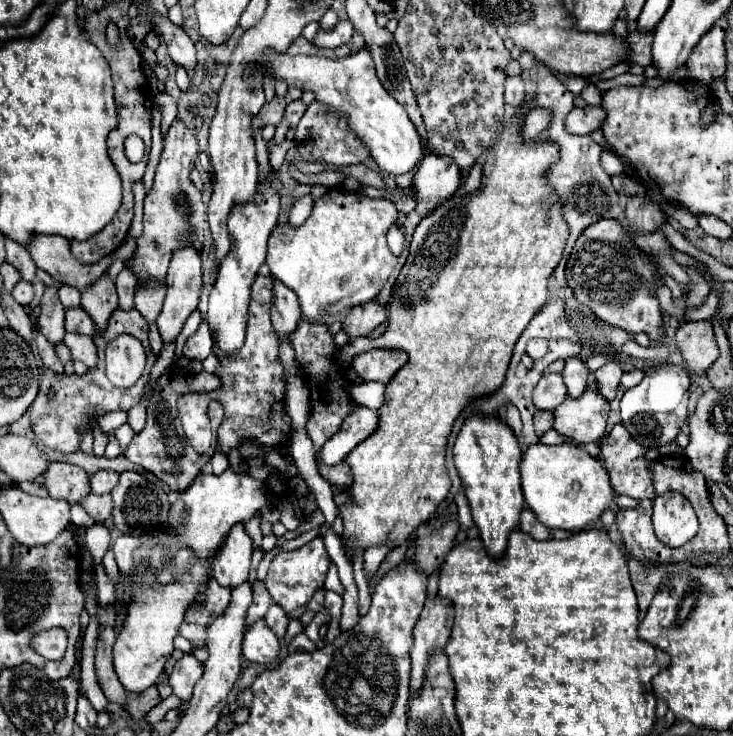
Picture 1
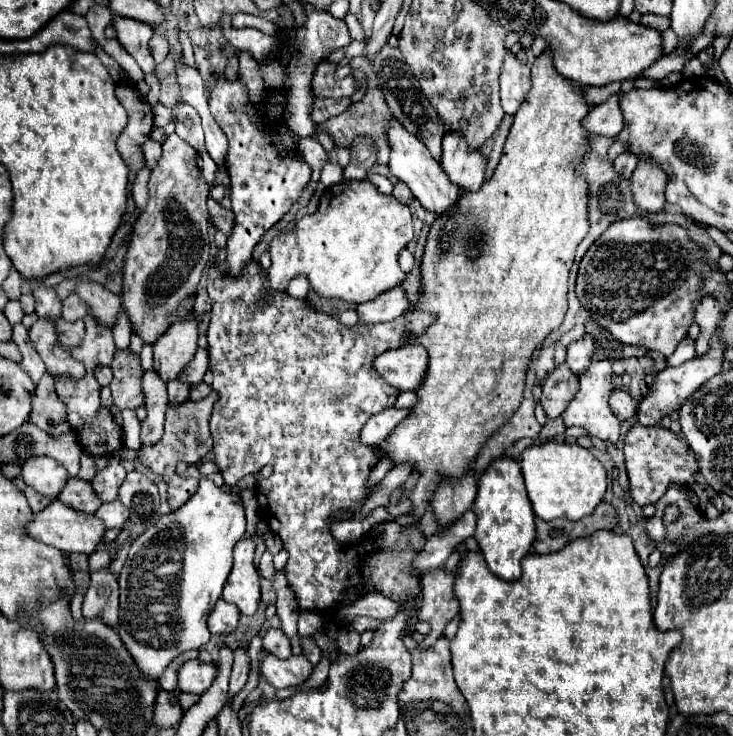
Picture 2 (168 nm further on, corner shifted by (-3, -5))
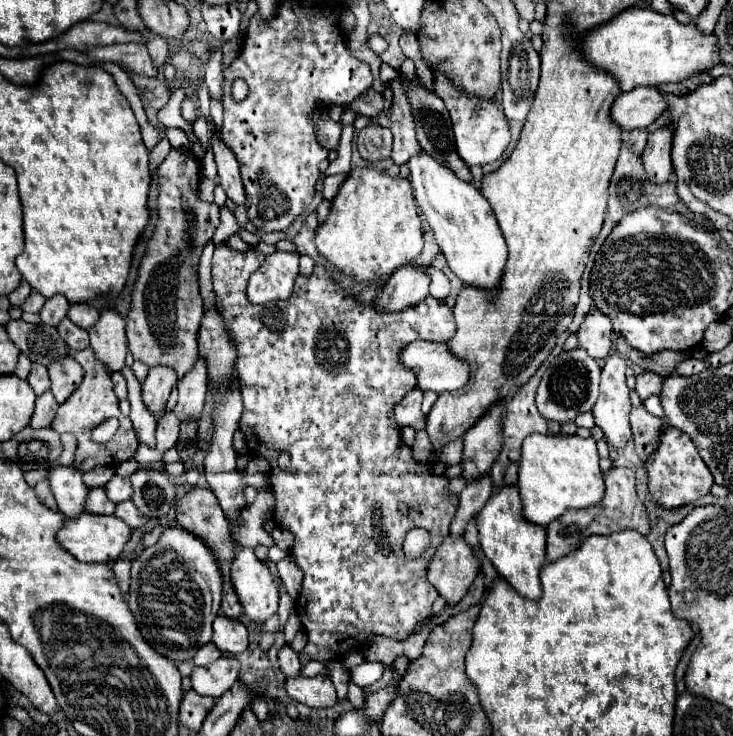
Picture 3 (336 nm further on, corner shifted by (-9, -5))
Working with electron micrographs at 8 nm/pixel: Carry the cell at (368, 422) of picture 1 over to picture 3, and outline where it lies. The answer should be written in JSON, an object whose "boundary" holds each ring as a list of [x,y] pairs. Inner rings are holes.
{"boundary":[[[413,389],[407,397],[403,397],[395,405],[395,411],[393,411],[391,419],[397,423],[399,429],[413,427],[415,431],[419,431],[419,429],[425,427],[425,415],[421,411],[421,399],[423,399],[423,391]]]}

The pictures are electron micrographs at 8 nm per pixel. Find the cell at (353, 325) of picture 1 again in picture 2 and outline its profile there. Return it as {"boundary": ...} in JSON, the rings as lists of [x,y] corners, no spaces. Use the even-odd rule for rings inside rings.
{"boundary":[[[399,285],[385,291],[385,295],[377,295],[377,299],[357,305],[357,313],[361,323],[385,323],[403,315],[409,307],[411,303],[405,297],[405,289]]]}

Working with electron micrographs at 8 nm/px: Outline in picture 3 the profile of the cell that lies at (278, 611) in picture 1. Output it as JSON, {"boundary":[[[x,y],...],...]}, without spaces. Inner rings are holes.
{"boundary":[[[281,647],[279,653],[277,653],[277,659],[279,659],[279,665],[281,665],[281,671],[285,675],[299,675],[299,669],[301,669],[301,661],[299,661],[299,655],[289,647]]]}

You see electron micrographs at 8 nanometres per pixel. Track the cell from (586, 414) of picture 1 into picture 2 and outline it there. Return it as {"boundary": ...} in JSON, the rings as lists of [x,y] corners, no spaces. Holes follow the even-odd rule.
{"boundary":[[[603,359],[603,361],[595,361],[591,363],[583,373],[581,373],[581,387],[577,391],[577,395],[573,397],[571,405],[567,407],[567,411],[563,413],[565,425],[577,425],[583,427],[587,431],[587,435],[603,439],[607,443],[617,443],[619,441],[619,433],[621,433],[621,421],[611,413],[609,409],[609,395],[619,389],[619,385],[615,383],[615,373],[611,369],[611,361]]]}

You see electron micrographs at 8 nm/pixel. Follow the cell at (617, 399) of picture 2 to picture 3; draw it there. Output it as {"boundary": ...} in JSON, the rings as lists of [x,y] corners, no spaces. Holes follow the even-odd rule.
{"boundary":[[[645,405],[631,407],[629,411],[629,423],[633,429],[633,441],[635,441],[635,451],[641,457],[641,461],[651,455],[651,449],[657,447],[657,435],[663,427],[663,421],[655,415],[651,415]]]}

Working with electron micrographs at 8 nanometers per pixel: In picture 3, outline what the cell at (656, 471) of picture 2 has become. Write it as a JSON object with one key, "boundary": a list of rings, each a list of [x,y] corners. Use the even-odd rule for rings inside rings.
{"boundary":[[[665,427],[659,433],[659,445],[645,461],[645,471],[649,477],[649,495],[665,509],[695,503],[699,497],[707,495],[713,485],[713,477],[707,471],[697,447],[691,443],[691,437],[683,435],[675,427]]]}

